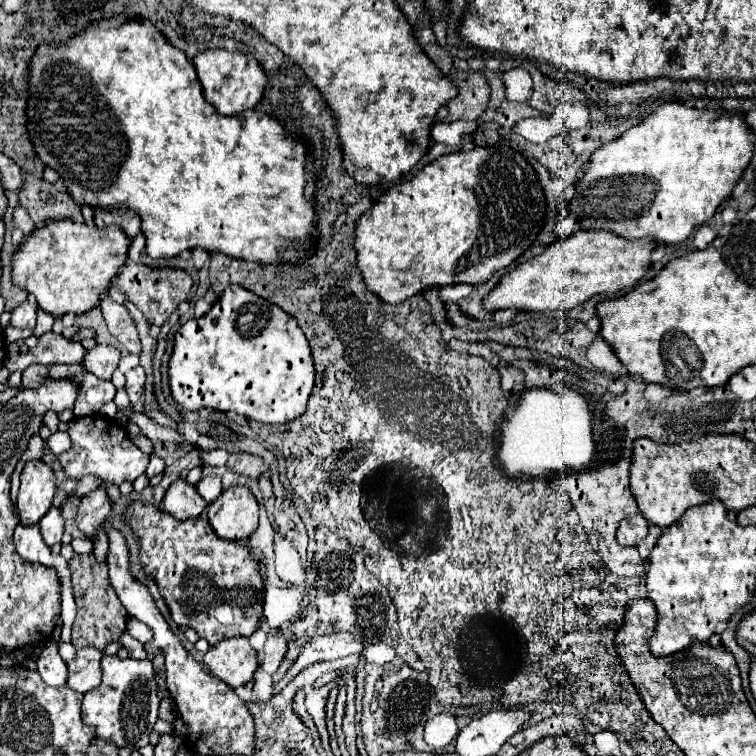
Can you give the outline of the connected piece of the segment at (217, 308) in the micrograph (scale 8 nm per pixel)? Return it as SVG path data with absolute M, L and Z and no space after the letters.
M234 284L226 288L210 312L200 318L190 318L174 334L174 350L168 362L168 384L172 398L184 410L194 412L200 408L214 408L220 412L236 412L264 424L286 424L306 410L314 386L314 366L308 340L296 320L276 304Z

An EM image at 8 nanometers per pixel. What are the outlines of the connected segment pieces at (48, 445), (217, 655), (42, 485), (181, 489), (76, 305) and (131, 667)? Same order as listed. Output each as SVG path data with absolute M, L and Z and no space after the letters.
M56 432L52 434L48 440L44 440L44 448L50 452L50 454L62 454L64 450L70 448L70 438L66 432Z
M228 638L208 648L204 666L228 686L238 688L252 680L258 668L258 654L248 644L248 638Z
M30 460L20 474L20 492L16 498L20 524L32 526L50 510L56 492L52 468L42 460Z
M176 480L166 490L162 508L164 512L172 514L178 520L190 520L190 518L198 518L206 510L206 502L200 498L194 486L190 486L184 480Z
M54 220L44 228L36 228L24 238L12 256L12 282L34 294L38 306L52 314L88 312L98 304L98 296L110 288L110 280L126 262L130 240L118 226L90 228L72 220Z
M118 656L102 658L102 684L84 694L82 722L96 726L100 738L112 740L118 746L138 750L148 744L148 736L158 718L158 686L154 680L152 660L120 660Z

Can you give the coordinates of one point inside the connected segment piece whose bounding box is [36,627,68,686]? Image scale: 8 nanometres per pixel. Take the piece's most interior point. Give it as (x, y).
(51, 667)

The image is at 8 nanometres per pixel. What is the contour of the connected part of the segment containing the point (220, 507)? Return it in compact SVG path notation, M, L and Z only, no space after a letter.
M244 486L228 488L208 506L208 520L218 538L226 542L248 540L258 528L258 502Z

